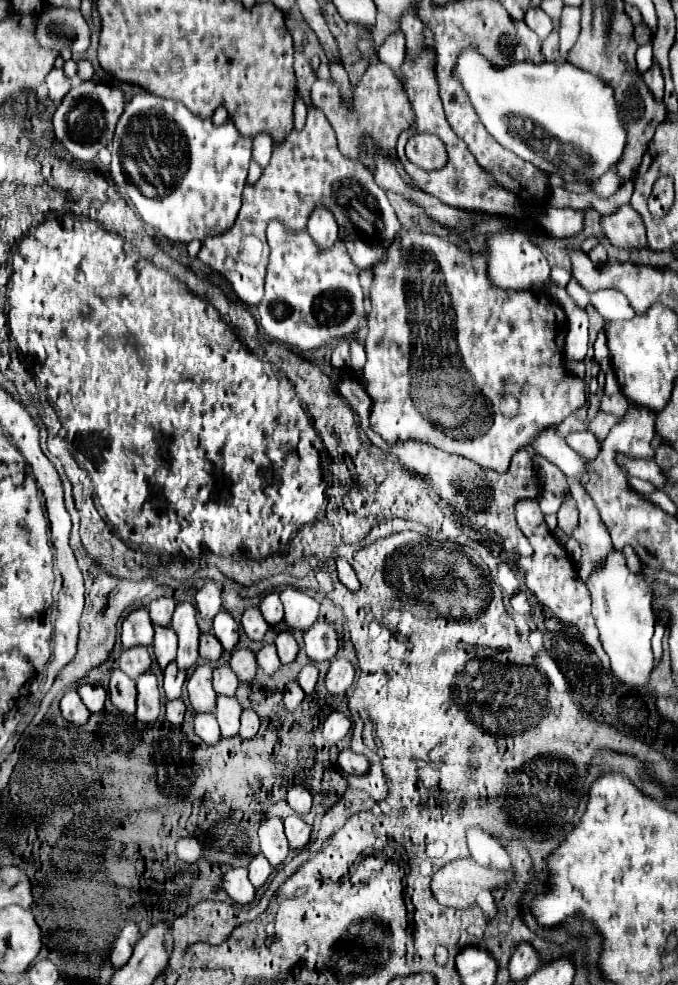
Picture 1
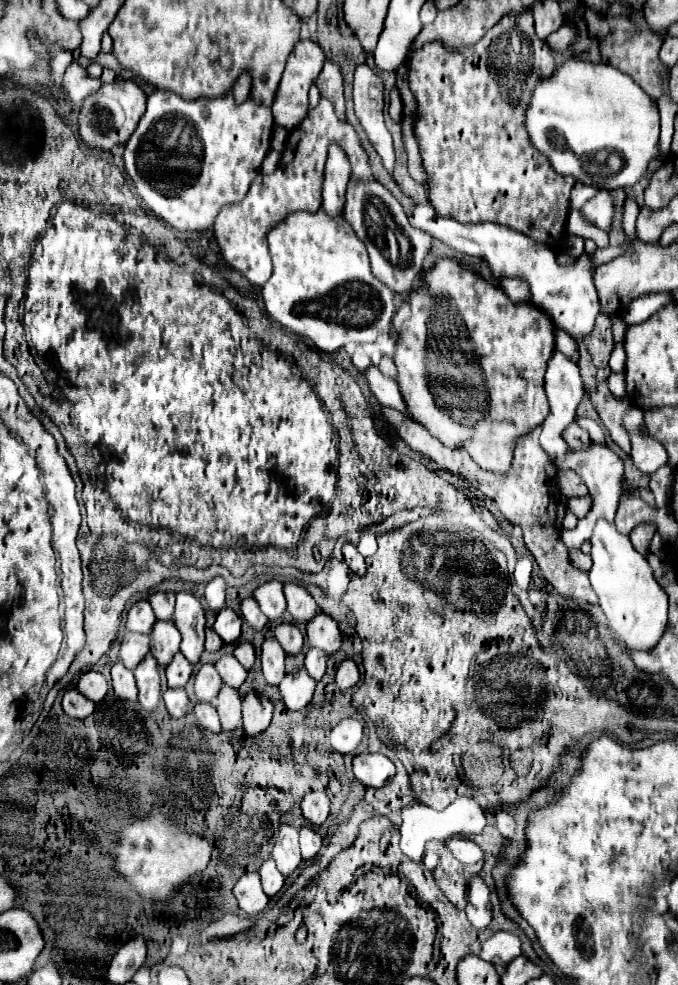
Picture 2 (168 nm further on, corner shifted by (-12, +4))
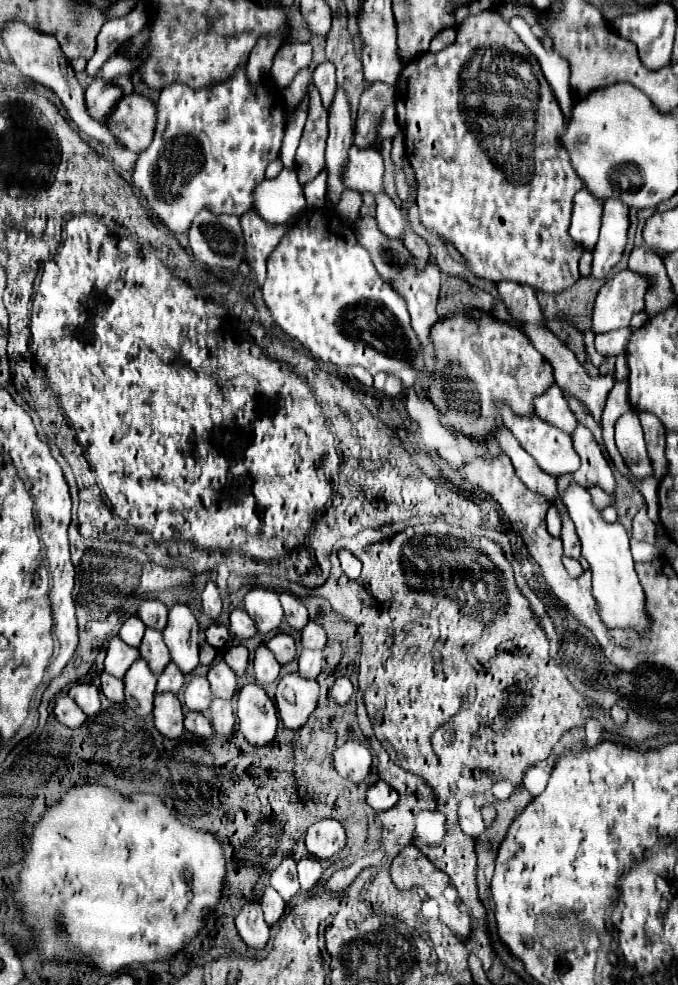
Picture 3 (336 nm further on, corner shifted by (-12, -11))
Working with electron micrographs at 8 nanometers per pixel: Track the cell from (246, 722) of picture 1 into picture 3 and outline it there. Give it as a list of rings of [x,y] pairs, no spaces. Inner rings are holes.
[[[248,683],[238,691],[238,727],[248,739],[248,743],[262,747],[270,743],[276,735],[276,707],[266,691],[256,685]]]

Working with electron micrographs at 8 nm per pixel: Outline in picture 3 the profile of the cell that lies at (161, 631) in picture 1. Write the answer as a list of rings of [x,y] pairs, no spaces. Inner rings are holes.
[[[146,629],[144,633],[144,639],[138,647],[142,659],[148,661],[150,669],[160,675],[164,671],[164,667],[170,663],[170,653],[168,653],[168,647],[164,645],[162,641],[162,633],[160,631],[154,631],[154,629]]]

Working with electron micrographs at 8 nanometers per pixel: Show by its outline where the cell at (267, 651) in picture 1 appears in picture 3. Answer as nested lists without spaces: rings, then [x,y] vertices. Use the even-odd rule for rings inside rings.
[[[260,645],[254,651],[254,675],[258,683],[272,683],[276,681],[280,673],[280,663],[276,663],[276,657],[272,651],[268,651],[266,645]]]

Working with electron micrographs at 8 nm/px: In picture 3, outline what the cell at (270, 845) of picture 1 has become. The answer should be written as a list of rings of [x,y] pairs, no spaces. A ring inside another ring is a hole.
[[[284,857],[284,861],[272,871],[270,885],[280,893],[280,897],[288,903],[298,891],[298,879],[296,879],[296,861],[292,857]]]

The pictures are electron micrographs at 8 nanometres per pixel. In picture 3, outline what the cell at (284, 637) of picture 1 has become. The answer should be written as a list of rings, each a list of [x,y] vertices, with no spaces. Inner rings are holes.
[[[278,633],[268,641],[268,649],[274,653],[274,657],[278,659],[280,665],[292,661],[296,657],[296,645],[292,635],[288,633]]]

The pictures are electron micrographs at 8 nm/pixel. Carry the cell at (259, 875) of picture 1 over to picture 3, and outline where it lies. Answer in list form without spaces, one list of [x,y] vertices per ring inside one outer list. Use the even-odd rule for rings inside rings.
[[[268,887],[266,891],[264,891],[264,897],[262,897],[262,911],[264,911],[264,919],[266,919],[266,923],[272,927],[274,923],[278,923],[280,921],[280,917],[284,915],[284,911],[286,911],[286,903],[284,903],[284,899],[280,899],[280,895],[272,889],[272,887]]]

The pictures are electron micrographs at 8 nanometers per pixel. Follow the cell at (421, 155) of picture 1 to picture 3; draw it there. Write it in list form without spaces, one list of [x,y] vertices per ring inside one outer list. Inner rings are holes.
[[[494,9],[468,15],[456,33],[456,41],[440,53],[424,53],[406,63],[396,85],[396,117],[404,133],[406,157],[418,181],[416,203],[420,223],[438,235],[442,243],[452,243],[464,257],[470,273],[480,279],[490,283],[518,281],[530,285],[534,291],[562,293],[580,279],[578,261],[584,251],[568,233],[572,197],[582,189],[582,181],[572,171],[564,147],[556,147],[556,139],[564,129],[564,115],[560,115],[556,97],[538,63],[520,57],[518,47],[522,43],[494,15]],[[486,87],[498,91],[494,93],[498,97],[508,99],[510,95],[512,115],[508,115],[508,123],[504,123],[504,103],[488,99]]]

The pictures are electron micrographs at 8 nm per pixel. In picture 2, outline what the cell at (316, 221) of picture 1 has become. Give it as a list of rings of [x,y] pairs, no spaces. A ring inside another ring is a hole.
[[[336,144],[328,150],[328,162],[324,170],[324,192],[322,192],[322,208],[328,216],[340,216],[344,210],[344,192],[350,180],[350,162],[342,148]]]

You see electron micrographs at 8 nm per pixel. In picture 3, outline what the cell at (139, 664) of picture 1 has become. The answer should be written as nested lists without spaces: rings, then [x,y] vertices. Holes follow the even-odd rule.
[[[112,635],[106,645],[106,659],[104,659],[104,671],[110,675],[116,675],[118,679],[124,677],[128,667],[140,657],[140,653],[134,647],[128,647],[118,635]]]

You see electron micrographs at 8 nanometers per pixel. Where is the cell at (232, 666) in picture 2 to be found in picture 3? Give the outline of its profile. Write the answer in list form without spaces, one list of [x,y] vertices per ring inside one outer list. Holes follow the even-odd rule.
[[[224,661],[214,663],[210,667],[206,679],[210,683],[210,689],[212,689],[214,697],[220,697],[220,699],[232,699],[234,697],[236,675],[234,675],[234,671]]]

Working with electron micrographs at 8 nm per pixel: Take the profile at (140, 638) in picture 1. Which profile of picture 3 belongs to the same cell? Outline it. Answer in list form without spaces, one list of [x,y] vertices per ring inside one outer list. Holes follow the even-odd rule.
[[[132,615],[132,617],[128,617],[126,619],[126,623],[120,627],[120,639],[124,641],[124,643],[128,643],[130,647],[138,647],[140,645],[140,639],[144,637],[144,631],[146,631],[146,625],[136,617],[136,615]]]

